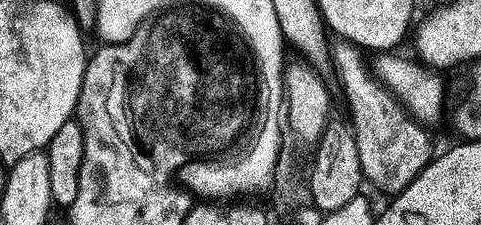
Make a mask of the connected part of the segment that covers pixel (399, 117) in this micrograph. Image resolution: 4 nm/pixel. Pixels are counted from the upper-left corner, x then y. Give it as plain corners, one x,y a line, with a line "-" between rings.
337,42
331,48
331,68
337,71
341,79
341,88
345,91
345,100
349,103
348,119
351,121
354,136
358,142
359,160
362,162
362,174
369,184
373,183
389,198
401,195
427,165
433,163
435,151
424,127
418,124
405,111
400,100
373,77
369,69
366,53
353,44

